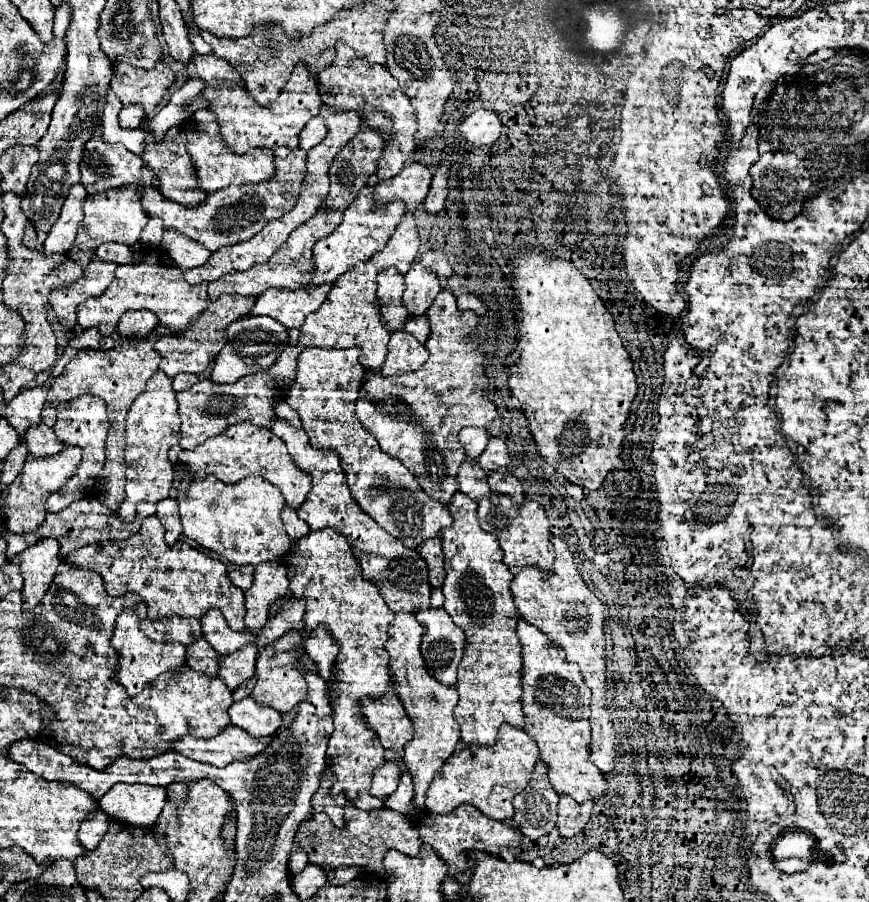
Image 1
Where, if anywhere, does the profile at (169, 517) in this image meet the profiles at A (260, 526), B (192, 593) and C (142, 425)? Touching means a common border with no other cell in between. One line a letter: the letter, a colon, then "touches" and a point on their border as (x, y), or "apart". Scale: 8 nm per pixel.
A: touches (178, 514)
B: touches (164, 531)
C: touches (163, 498)

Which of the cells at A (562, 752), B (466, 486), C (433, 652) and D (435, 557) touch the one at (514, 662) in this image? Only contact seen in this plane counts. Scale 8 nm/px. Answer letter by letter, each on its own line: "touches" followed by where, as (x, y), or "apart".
A: touches (521, 672)
B: touches (468, 496)
C: touches (464, 644)
D: touches (443, 560)

